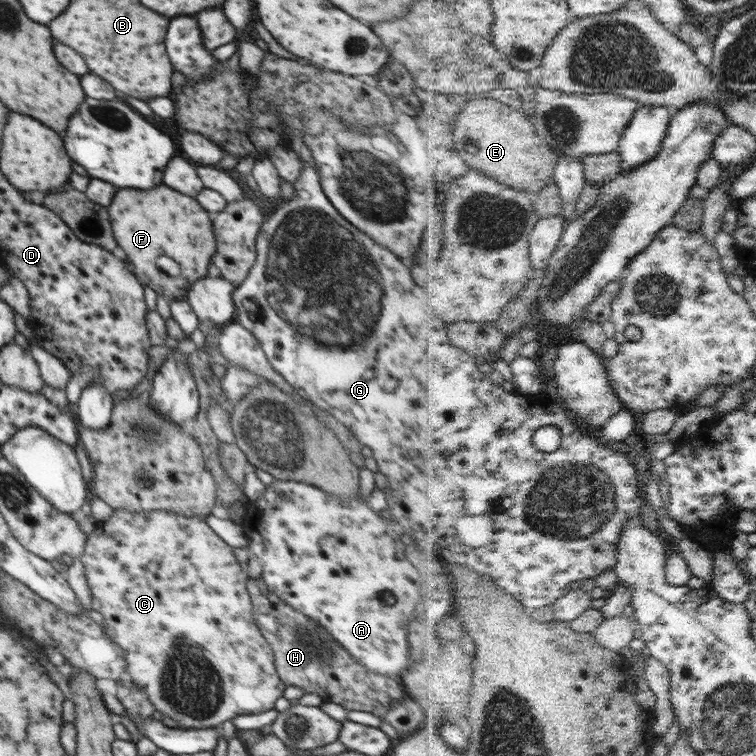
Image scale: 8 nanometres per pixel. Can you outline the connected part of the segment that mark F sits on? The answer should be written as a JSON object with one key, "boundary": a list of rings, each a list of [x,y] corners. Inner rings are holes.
{"boundary":[[[158,186],[152,190],[120,190],[112,200],[110,208],[110,222],[113,237],[121,248],[121,255],[134,266],[136,278],[146,286],[150,286],[157,294],[163,294],[166,299],[186,299],[187,290],[193,282],[210,274],[211,258],[216,252],[216,237],[213,222],[205,208],[202,208],[194,198],[188,198],[168,186]],[[160,256],[168,256],[176,260],[180,266],[180,275],[171,277],[156,266]]]}

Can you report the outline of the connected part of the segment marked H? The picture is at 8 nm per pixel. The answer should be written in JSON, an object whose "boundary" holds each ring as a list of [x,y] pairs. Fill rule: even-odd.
{"boundary":[[[249,577],[247,589],[251,596],[256,626],[271,644],[275,669],[286,685],[299,686],[304,692],[318,694],[328,702],[340,704],[348,711],[372,712],[384,716],[397,702],[406,697],[398,679],[374,674],[361,665],[323,626],[295,611],[278,596],[269,592],[264,579]],[[316,668],[325,672],[329,684],[316,684]]]}

